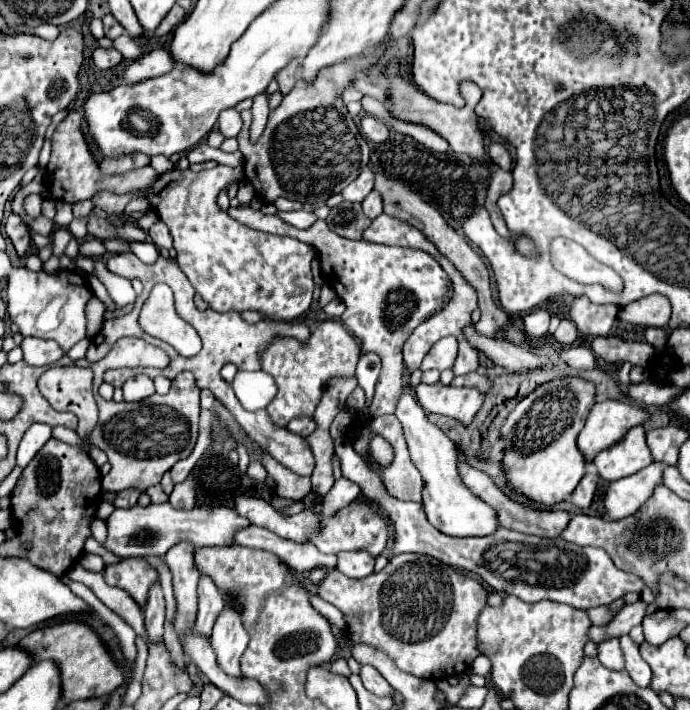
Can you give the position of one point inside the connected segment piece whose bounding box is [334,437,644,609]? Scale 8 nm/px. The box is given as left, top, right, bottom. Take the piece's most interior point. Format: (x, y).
(533, 568)

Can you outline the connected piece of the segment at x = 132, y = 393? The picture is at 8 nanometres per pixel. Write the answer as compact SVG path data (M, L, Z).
M136 375L134 379L128 379L122 389L124 389L126 401L142 401L142 399L154 395L154 383L146 375Z

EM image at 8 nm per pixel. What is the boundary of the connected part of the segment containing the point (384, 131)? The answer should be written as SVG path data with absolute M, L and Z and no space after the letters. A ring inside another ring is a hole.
M366 115L366 117L362 117L360 125L362 125L362 135L366 139L370 139L374 143L384 143L388 139L388 127L381 121L378 121L376 117Z

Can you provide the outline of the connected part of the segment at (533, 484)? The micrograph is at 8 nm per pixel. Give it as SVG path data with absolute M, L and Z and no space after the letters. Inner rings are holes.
M576 377L554 379L516 405L500 431L504 439L502 465L512 491L534 503L542 503L544 507L568 499L586 473L586 461L576 447L576 437L582 431L592 405L594 385Z

